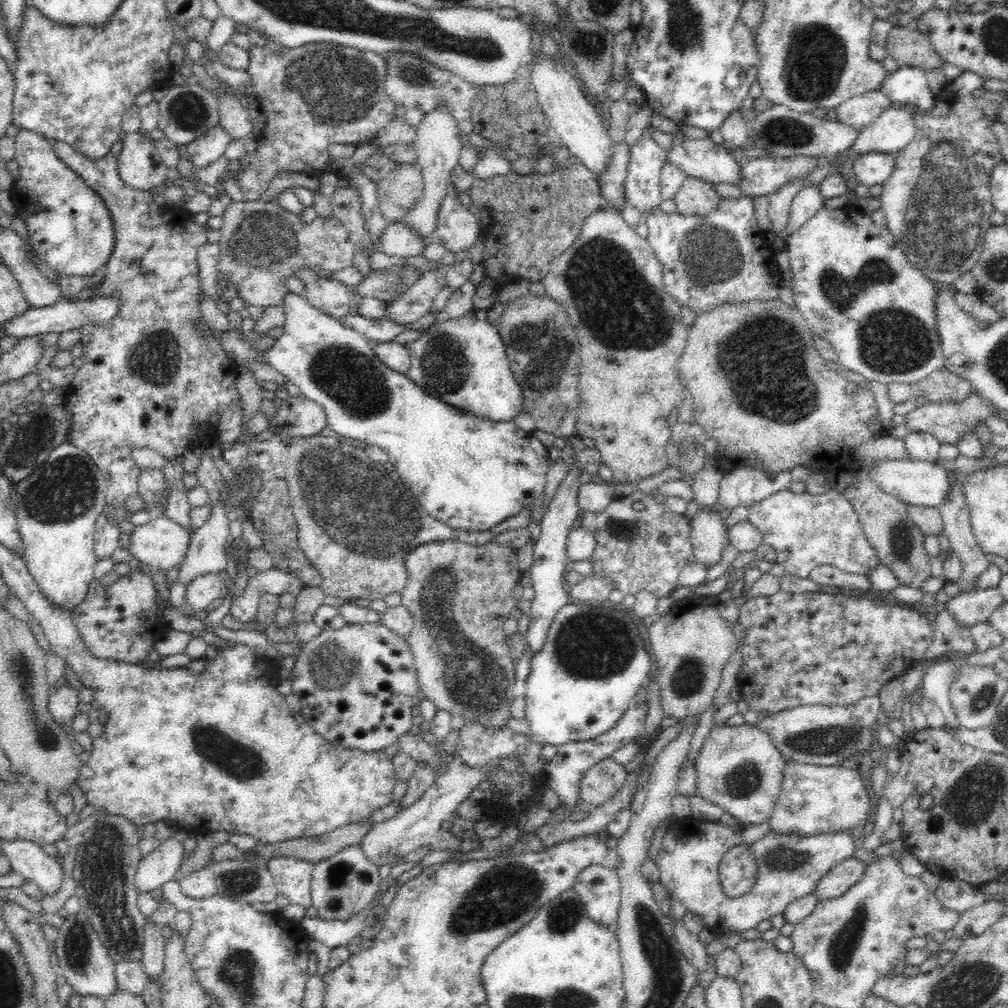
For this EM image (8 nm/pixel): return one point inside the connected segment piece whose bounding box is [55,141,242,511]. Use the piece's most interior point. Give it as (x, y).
(148, 379)

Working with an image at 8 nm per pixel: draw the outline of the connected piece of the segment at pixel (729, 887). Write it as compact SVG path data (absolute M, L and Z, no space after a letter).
M746 845L731 848L719 863L719 879L728 896L742 896L756 882L756 861Z

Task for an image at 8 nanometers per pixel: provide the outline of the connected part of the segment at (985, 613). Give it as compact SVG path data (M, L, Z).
M1000 587L961 590L957 595L950 598L950 600L944 602L944 607L948 609L948 612L953 614L954 620L961 622L965 625L965 628L967 628L978 622L986 622L994 608L998 608L998 606L1000 606L1004 601L1002 593L1000 593Z

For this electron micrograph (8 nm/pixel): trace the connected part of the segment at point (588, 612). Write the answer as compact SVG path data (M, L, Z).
M569 602L565 604L556 612L548 628L547 640L544 646L533 655L530 664L529 676L525 685L525 718L524 722L528 724L528 732L532 734L533 738L536 738L542 744L552 744L555 747L567 742L590 740L596 738L600 733L608 731L620 718L624 715L624 712L631 706L631 701L638 693L638 690L642 687L642 684L651 678L650 672L652 665L646 648L644 648L644 642L641 641L639 636L640 625L638 620L628 611L623 610L620 612L621 607L613 607L607 604L604 605L592 605L578 604Z

